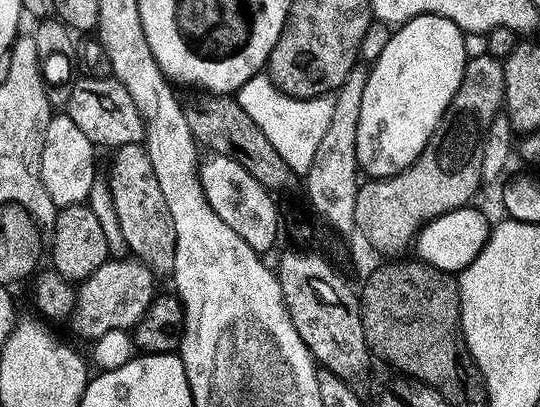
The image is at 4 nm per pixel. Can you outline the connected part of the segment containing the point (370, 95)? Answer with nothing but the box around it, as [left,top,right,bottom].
[356,16,467,178]

